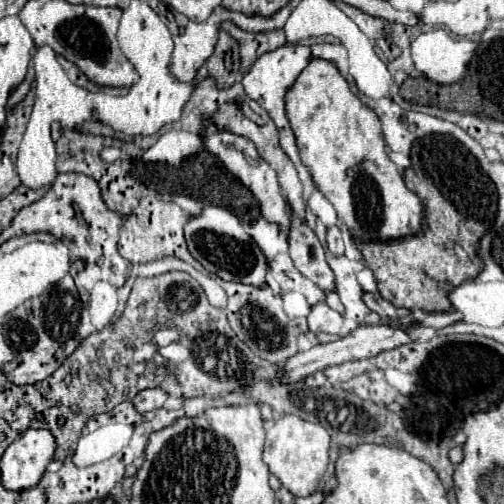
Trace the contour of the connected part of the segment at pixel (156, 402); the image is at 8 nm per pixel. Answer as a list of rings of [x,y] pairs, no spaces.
[[[158,387],[156,389],[144,389],[132,399],[132,405],[138,409],[138,413],[144,415],[144,413],[160,409],[166,403],[166,399],[168,399],[168,395]]]

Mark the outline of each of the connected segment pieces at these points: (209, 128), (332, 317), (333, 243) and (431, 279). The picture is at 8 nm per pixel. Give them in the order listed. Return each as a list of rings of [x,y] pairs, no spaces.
[[[212,123],[206,125],[206,133],[204,133],[204,145],[210,153],[214,153],[222,163],[224,167],[234,175],[238,177],[252,193],[254,197],[260,201],[260,209],[262,209],[262,217],[268,221],[268,223],[274,223],[278,225],[278,229],[288,237],[290,233],[290,225],[292,225],[292,215],[288,213],[288,201],[282,197],[280,193],[280,185],[278,185],[278,177],[276,173],[270,169],[270,165],[258,155],[254,143],[246,137],[240,137],[240,135],[234,135],[234,133],[224,133],[224,131],[218,131]]]
[[[318,303],[312,307],[312,313],[308,317],[308,327],[314,333],[340,333],[342,327],[342,315],[330,309],[326,303]]]
[[[332,225],[328,229],[328,249],[334,255],[342,255],[344,253],[344,245],[342,245],[342,231],[338,225]]]
[[[450,133],[428,135],[414,143],[412,165],[404,171],[404,181],[408,181],[408,189],[414,191],[426,207],[422,231],[388,245],[358,243],[358,247],[366,265],[374,271],[380,295],[386,301],[398,309],[444,313],[452,309],[448,293],[484,269],[478,245],[496,219],[498,191],[476,157]]]

